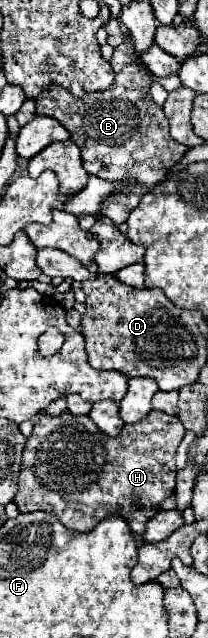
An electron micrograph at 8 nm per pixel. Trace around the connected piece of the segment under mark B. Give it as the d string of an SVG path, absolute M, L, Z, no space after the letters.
M127 35L125 41L115 47L109 61L115 69L111 89L87 93L77 99L61 87L49 85L43 93L39 93L35 113L55 117L71 133L71 141L75 141L81 149L83 167L89 175L97 175L107 181L137 179L143 187L155 187L161 179L165 179L167 171L181 161L189 147L171 139L163 111L147 111L147 107L153 105L149 93L153 77L149 69L139 67L137 57L139 55L133 49L133 41Z

